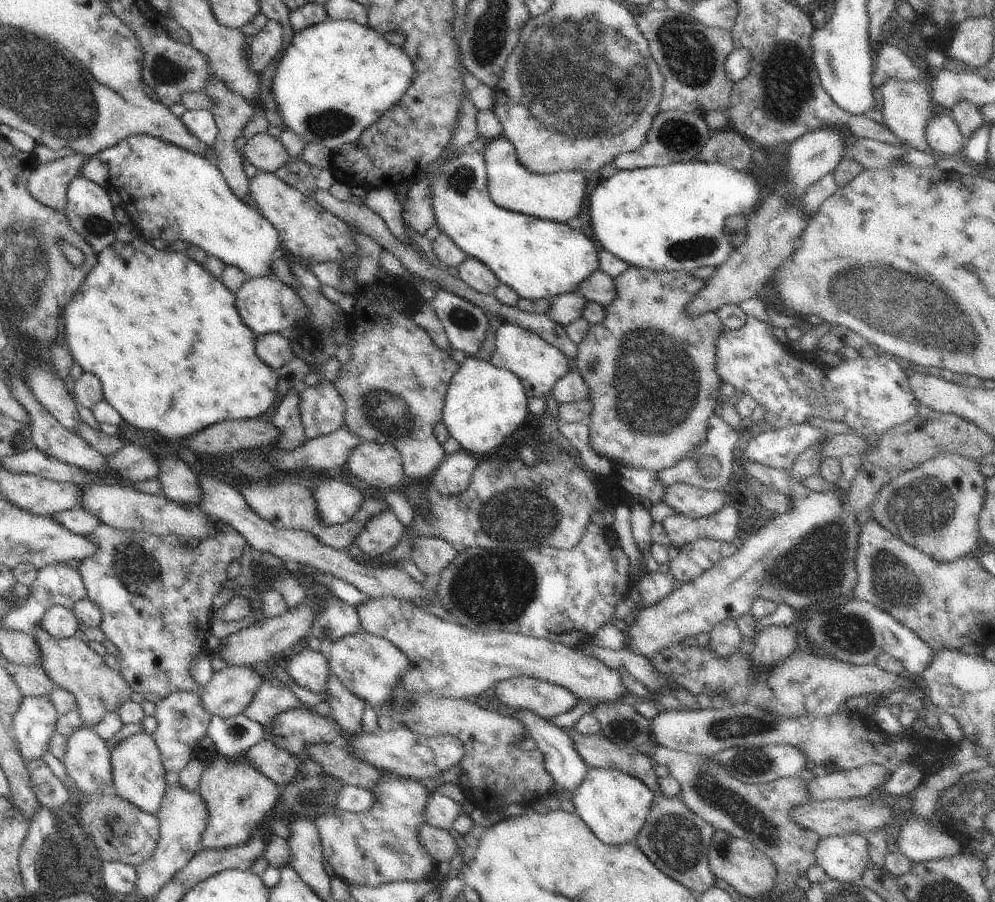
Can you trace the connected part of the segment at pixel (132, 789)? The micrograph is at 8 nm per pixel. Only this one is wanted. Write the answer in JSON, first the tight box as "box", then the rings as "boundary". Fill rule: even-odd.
{"box":[111,731,168,815],"boundary":[[[140,731],[116,743],[111,752],[111,765],[113,794],[135,804],[148,814],[156,815],[168,786],[164,779],[165,766],[151,733]]]}

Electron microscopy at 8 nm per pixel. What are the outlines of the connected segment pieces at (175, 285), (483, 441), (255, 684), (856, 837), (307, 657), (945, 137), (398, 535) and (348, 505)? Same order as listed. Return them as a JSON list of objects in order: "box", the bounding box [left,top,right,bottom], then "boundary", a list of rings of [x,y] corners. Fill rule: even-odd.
[{"box":[61,234,279,441],"boundary":[[[140,234],[131,242],[114,241],[108,248],[99,252],[97,257],[96,266],[83,280],[82,286],[76,291],[62,313],[61,341],[66,342],[70,347],[73,359],[81,366],[83,371],[98,376],[101,380],[103,398],[120,413],[122,419],[135,428],[155,430],[166,440],[186,441],[189,437],[197,435],[209,426],[222,421],[260,419],[262,414],[266,414],[268,409],[274,406],[279,383],[277,370],[270,368],[256,354],[257,335],[240,318],[235,293],[226,288],[219,278],[202,268],[202,265],[194,262],[184,252],[173,253],[158,250]]]},{"box":[440,358,528,460],"boundary":[[[469,358],[451,378],[440,420],[449,436],[455,438],[462,449],[480,460],[494,456],[508,439],[514,437],[514,432],[526,422],[528,413],[528,397],[518,376],[506,369],[496,368],[491,362]]]},{"box":[202,666,264,716],"boundary":[[[227,666],[214,671],[202,688],[202,704],[211,716],[239,715],[252,702],[264,681],[252,667]]]},{"box":[815,833,871,883],"boundary":[[[860,833],[835,837],[830,835],[818,841],[815,853],[816,862],[824,868],[830,879],[843,883],[860,883],[871,858],[867,849],[868,839]]]},{"box":[287,648,330,694],"boundary":[[[308,648],[299,649],[299,653],[289,659],[287,673],[298,686],[316,694],[327,690],[330,672],[327,651],[317,653]]]},{"box":[925,110,965,157],"boundary":[[[940,110],[926,123],[925,139],[936,154],[961,157],[965,145],[958,123],[950,112]]]},{"box":[355,510,405,557],"boundary":[[[392,510],[373,516],[362,529],[355,544],[364,555],[381,557],[393,549],[405,536],[404,526]]]},{"box":[310,478,365,528],"boundary":[[[331,478],[310,489],[317,507],[320,528],[348,522],[359,511],[365,499],[354,486]]]}]

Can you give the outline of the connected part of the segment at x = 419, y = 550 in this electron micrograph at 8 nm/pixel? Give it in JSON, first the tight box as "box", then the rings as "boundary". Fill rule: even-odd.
{"box":[410,537,459,574],"boundary":[[[420,537],[415,540],[410,558],[425,574],[441,574],[441,572],[456,558],[459,552],[451,542],[438,537]]]}

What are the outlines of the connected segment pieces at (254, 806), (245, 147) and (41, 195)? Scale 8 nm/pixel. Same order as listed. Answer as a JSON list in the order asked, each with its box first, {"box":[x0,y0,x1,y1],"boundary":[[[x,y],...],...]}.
[{"box":[199,751,281,850],"boundary":[[[246,751],[235,759],[216,753],[201,773],[199,791],[209,808],[209,823],[199,850],[240,846],[253,834],[256,826],[279,799],[281,788],[255,767]]]},{"box":[240,133,292,173],"boundary":[[[260,133],[240,143],[242,155],[252,171],[275,173],[292,161],[280,139]]]},{"box":[29,153,88,211],"boundary":[[[82,153],[36,165],[29,176],[30,194],[54,210],[64,211],[69,184],[80,174],[88,158]]]}]

